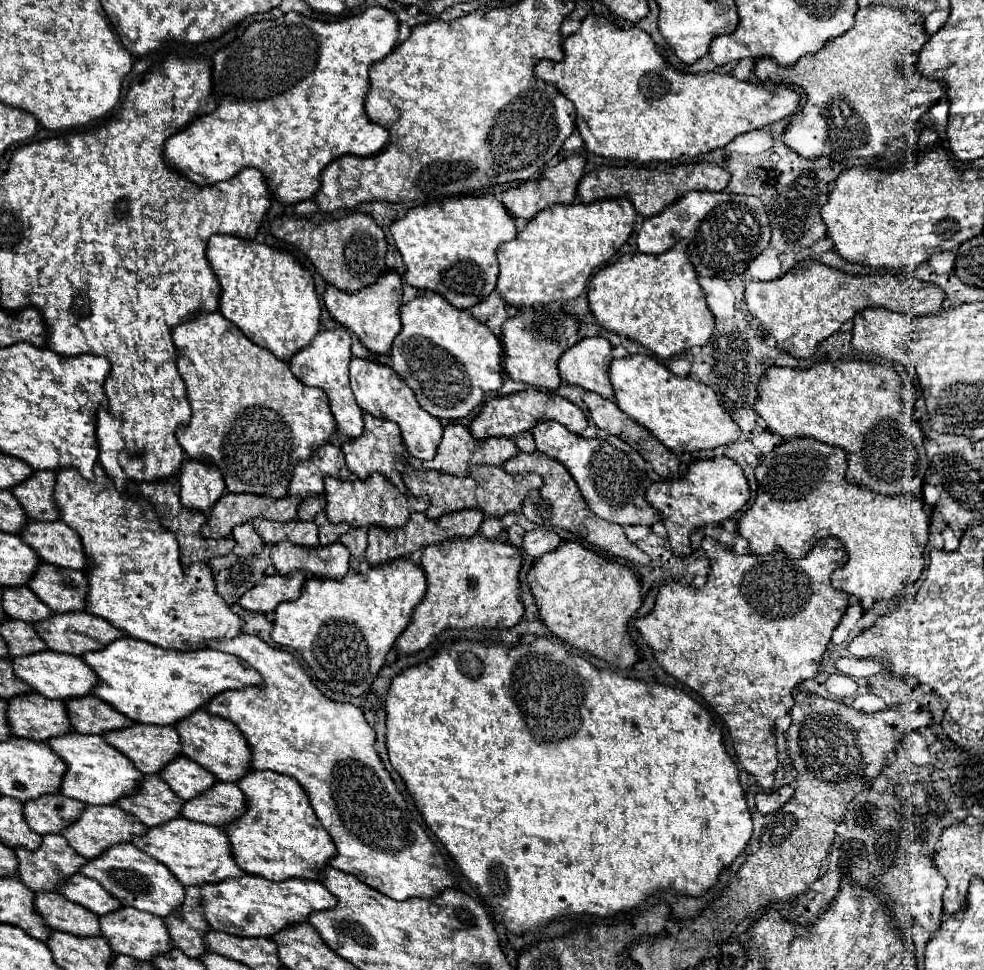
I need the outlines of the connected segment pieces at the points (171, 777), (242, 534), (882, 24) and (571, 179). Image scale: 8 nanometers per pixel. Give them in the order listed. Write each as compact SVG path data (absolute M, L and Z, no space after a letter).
M177 757L175 761L171 761L159 773L159 777L185 801L189 801L189 797L195 797L197 793L205 793L205 789L213 785L213 781L217 781L213 773L187 757Z
M245 523L245 525L239 525L233 529L233 539L235 539L235 547L233 547L233 553L235 555L259 555L263 551L263 541L261 537L255 533L253 525L251 523Z
M869 5L859 7L855 15L855 25L823 45L817 53L801 57L791 67L781 67L771 57L757 59L755 75L759 81L773 81L801 87L807 95L807 103L803 109L789 121L783 141L801 157L823 157L829 155L831 161L845 161L845 159L871 159L871 157L889 157L889 141L897 137L905 137L911 127L919 121L923 113L927 113L945 93L945 85L937 83L937 79L923 77L917 71L919 53L929 39L921 15L913 9L893 9L883 5Z
M571 155L571 157L563 159L563 161L559 161L557 165L543 169L543 173L541 173L537 179L527 181L527 183L523 183L521 187L507 189L507 191L503 193L503 203L505 203L505 207L509 209L511 215L529 221L529 219L533 219L541 209L545 209L545 207L549 207L549 205L553 205L553 203L565 203L565 205L573 203L575 193L577 193L577 183L579 183L579 179L583 177L583 171L585 171L585 163L587 163L587 161L585 161L583 155Z

